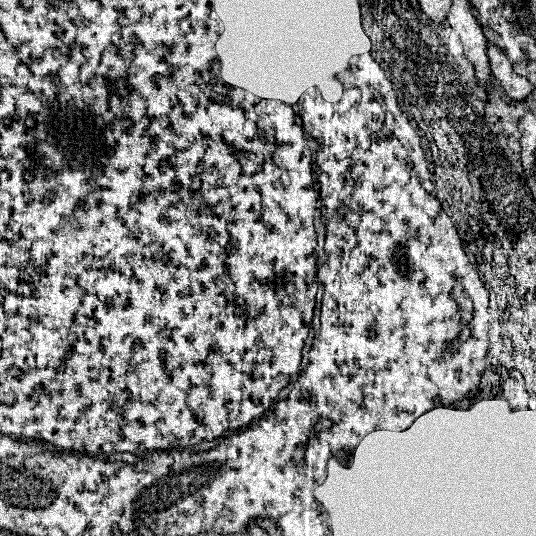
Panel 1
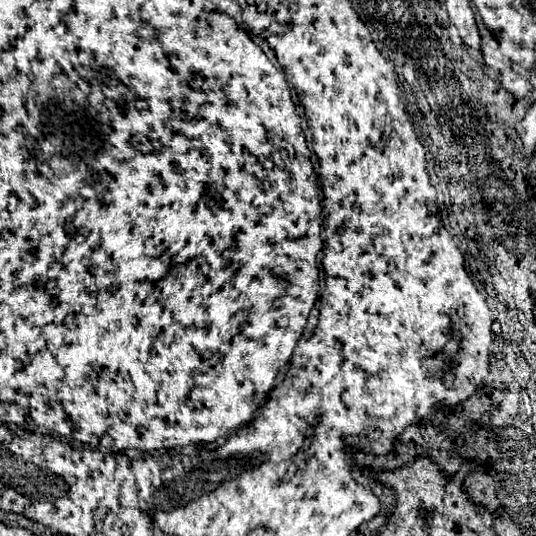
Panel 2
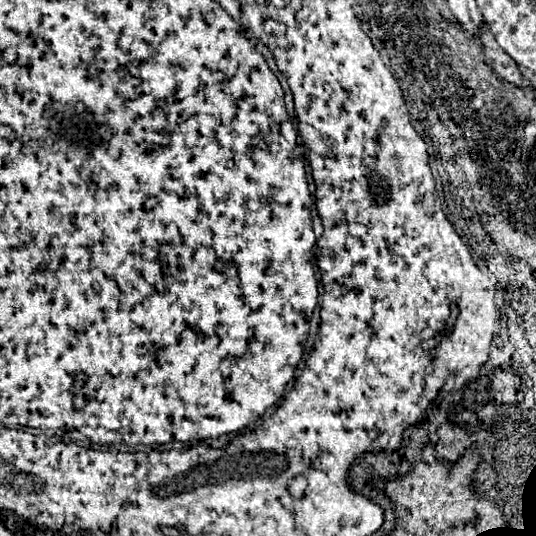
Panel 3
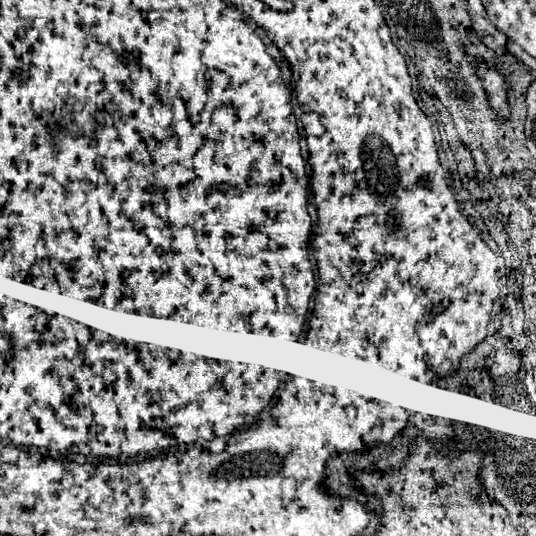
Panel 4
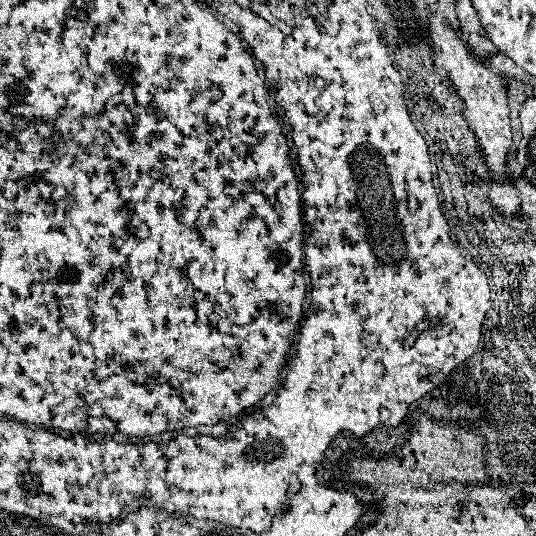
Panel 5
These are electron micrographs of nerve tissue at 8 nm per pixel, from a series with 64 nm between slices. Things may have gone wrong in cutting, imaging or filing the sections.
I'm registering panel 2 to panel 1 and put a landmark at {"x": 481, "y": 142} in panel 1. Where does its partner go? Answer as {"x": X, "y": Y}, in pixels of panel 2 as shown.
{"x": 482, "y": 151}

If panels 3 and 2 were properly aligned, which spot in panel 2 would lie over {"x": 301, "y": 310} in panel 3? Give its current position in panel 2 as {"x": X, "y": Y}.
{"x": 298, "y": 302}

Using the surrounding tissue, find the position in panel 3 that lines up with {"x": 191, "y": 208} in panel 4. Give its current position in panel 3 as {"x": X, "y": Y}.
{"x": 187, "y": 214}

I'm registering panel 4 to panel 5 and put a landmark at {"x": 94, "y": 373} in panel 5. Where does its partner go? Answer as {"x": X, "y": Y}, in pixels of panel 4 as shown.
{"x": 90, "y": 386}

